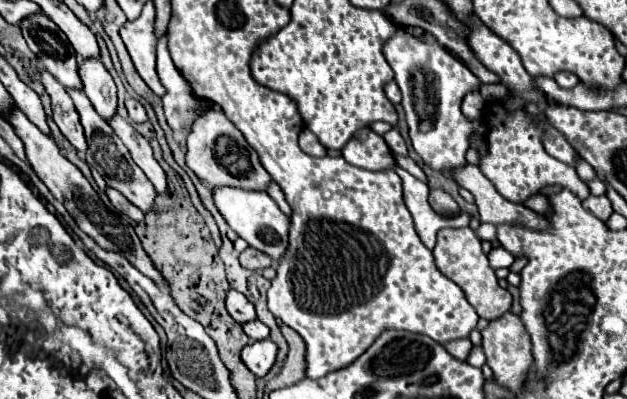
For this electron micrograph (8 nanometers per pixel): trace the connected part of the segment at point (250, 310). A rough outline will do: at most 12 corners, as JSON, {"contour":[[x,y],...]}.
{"contour":[[238,290],[226,294],[226,310],[240,324],[256,318]]}

